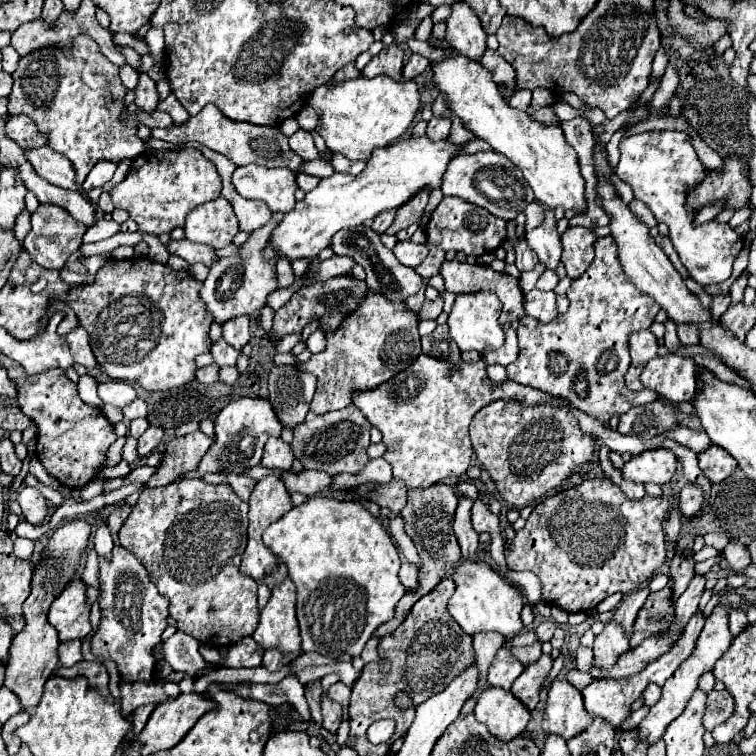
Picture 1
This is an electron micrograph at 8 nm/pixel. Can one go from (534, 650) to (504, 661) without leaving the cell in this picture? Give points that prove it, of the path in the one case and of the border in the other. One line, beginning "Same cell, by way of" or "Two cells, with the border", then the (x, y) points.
Two cells, with the border (511, 647), (511, 652), (514, 654), (514, 657), (516, 657), (518, 661), (521, 661), (522, 665), (525, 666)

